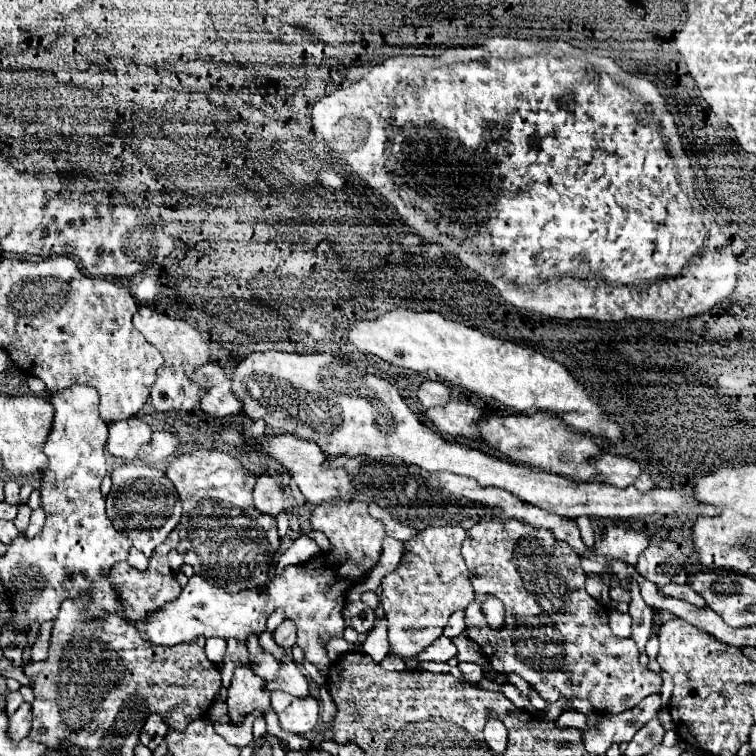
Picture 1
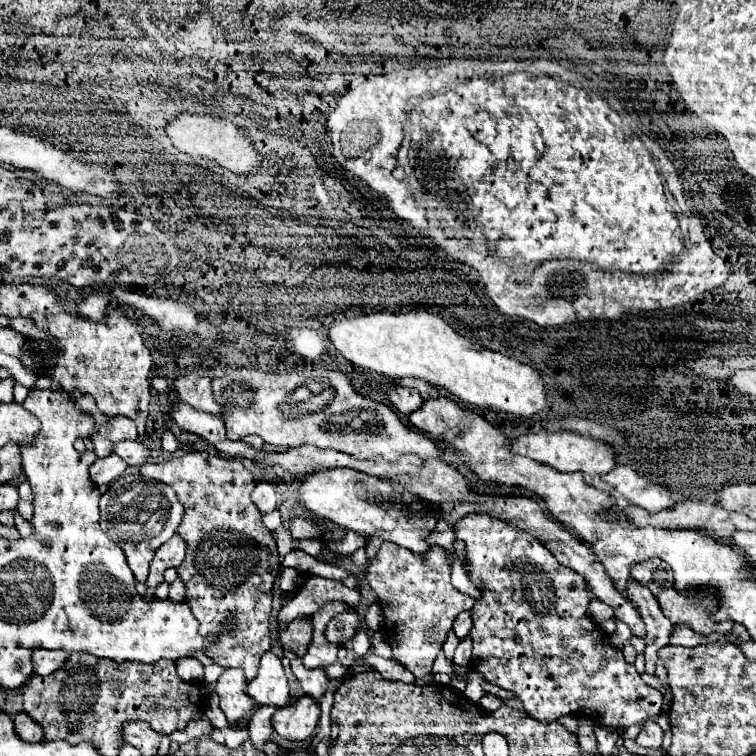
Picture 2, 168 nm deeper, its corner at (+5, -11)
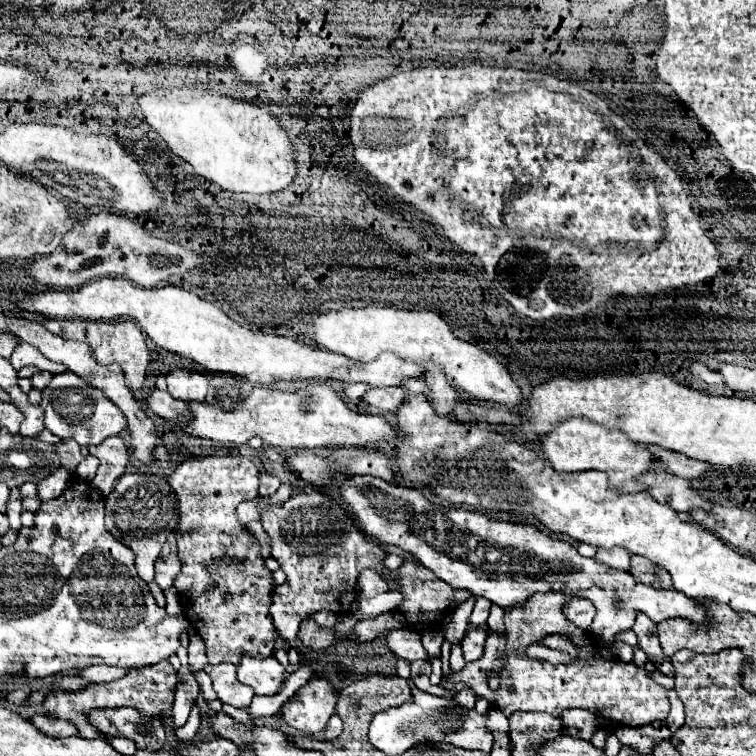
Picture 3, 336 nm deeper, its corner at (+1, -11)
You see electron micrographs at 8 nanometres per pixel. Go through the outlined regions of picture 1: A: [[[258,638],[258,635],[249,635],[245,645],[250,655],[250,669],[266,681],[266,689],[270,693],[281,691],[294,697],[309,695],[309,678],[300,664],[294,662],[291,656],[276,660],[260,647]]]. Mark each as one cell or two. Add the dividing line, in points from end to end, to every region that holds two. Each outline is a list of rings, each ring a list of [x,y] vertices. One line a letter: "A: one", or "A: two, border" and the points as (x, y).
A: two, border (279, 661), (277, 674), (273, 679), (266, 682)

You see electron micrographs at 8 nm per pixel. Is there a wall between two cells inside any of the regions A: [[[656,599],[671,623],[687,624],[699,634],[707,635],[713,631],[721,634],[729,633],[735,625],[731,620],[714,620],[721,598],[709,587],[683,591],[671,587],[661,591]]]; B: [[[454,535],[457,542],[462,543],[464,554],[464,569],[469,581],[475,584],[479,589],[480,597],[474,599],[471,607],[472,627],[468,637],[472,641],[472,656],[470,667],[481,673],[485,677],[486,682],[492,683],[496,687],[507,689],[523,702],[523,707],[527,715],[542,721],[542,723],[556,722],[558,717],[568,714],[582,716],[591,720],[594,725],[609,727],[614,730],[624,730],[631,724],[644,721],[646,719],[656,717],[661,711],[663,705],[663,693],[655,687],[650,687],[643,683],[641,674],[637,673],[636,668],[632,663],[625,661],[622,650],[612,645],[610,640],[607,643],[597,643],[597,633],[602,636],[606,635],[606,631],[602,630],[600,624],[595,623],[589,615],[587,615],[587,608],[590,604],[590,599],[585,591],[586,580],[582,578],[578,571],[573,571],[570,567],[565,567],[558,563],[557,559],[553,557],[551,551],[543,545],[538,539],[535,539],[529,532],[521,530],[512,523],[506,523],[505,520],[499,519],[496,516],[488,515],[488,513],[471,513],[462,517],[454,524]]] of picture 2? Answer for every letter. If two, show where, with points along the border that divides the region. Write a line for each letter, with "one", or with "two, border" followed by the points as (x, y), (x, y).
A: one
B: one

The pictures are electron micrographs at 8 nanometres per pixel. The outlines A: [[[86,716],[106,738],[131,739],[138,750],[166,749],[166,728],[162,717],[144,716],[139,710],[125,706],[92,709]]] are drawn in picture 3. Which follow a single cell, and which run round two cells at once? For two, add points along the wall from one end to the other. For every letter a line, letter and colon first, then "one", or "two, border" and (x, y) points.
A: one

